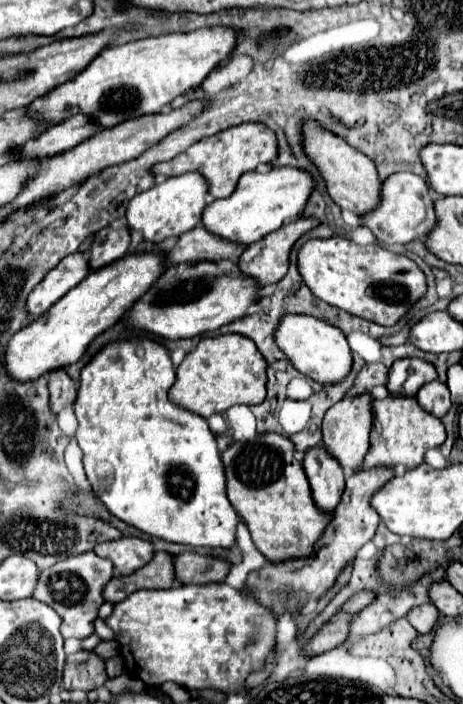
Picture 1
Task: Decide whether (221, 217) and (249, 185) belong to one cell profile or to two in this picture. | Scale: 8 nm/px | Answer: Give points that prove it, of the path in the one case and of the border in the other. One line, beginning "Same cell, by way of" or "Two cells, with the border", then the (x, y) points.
Same cell, by way of (240, 197)

